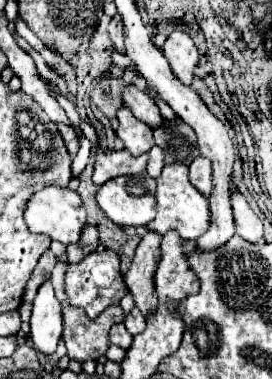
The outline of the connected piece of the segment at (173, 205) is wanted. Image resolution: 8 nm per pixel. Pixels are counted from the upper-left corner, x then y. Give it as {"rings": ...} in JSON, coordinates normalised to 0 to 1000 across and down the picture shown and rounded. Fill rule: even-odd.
{"rings":[[[621,433],[577,470],[577,575],[548,586],[540,602],[585,617],[607,617],[614,607],[651,607],[658,623],[680,633],[724,633],[754,612],[754,602],[768,602],[768,522],[710,496],[710,485],[695,480],[695,443],[680,433]]]}

